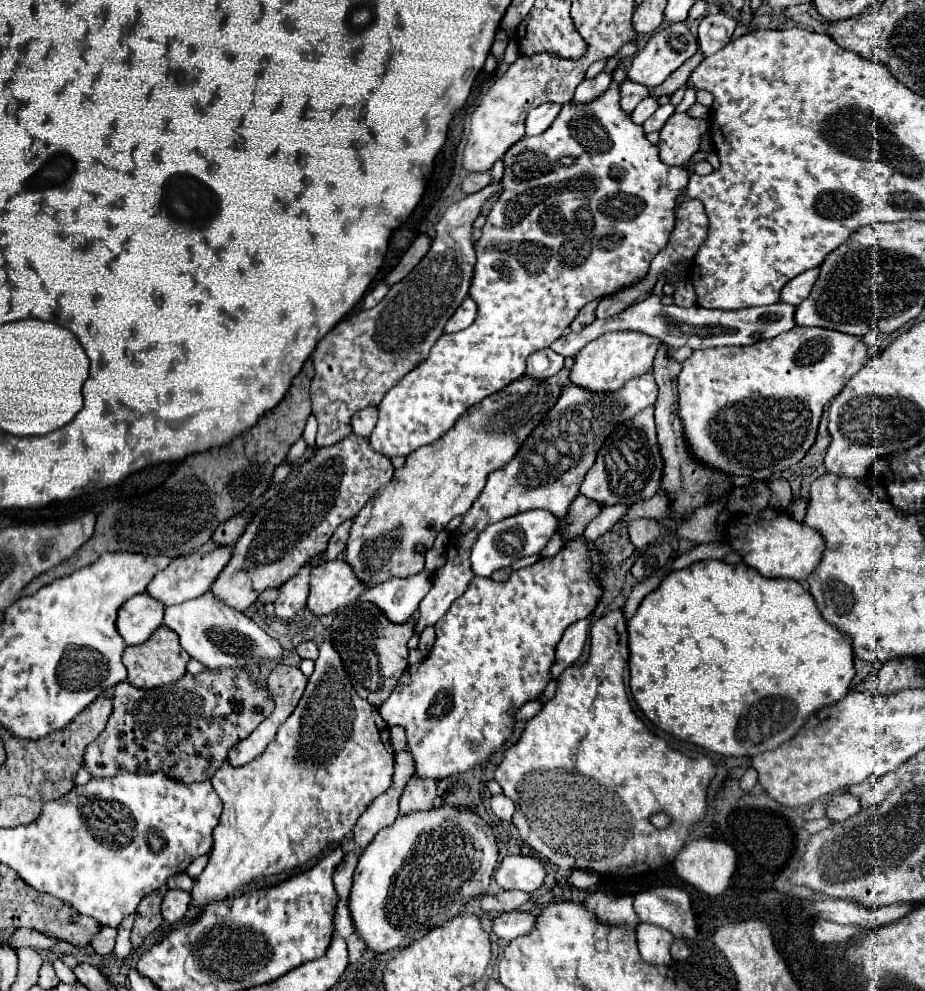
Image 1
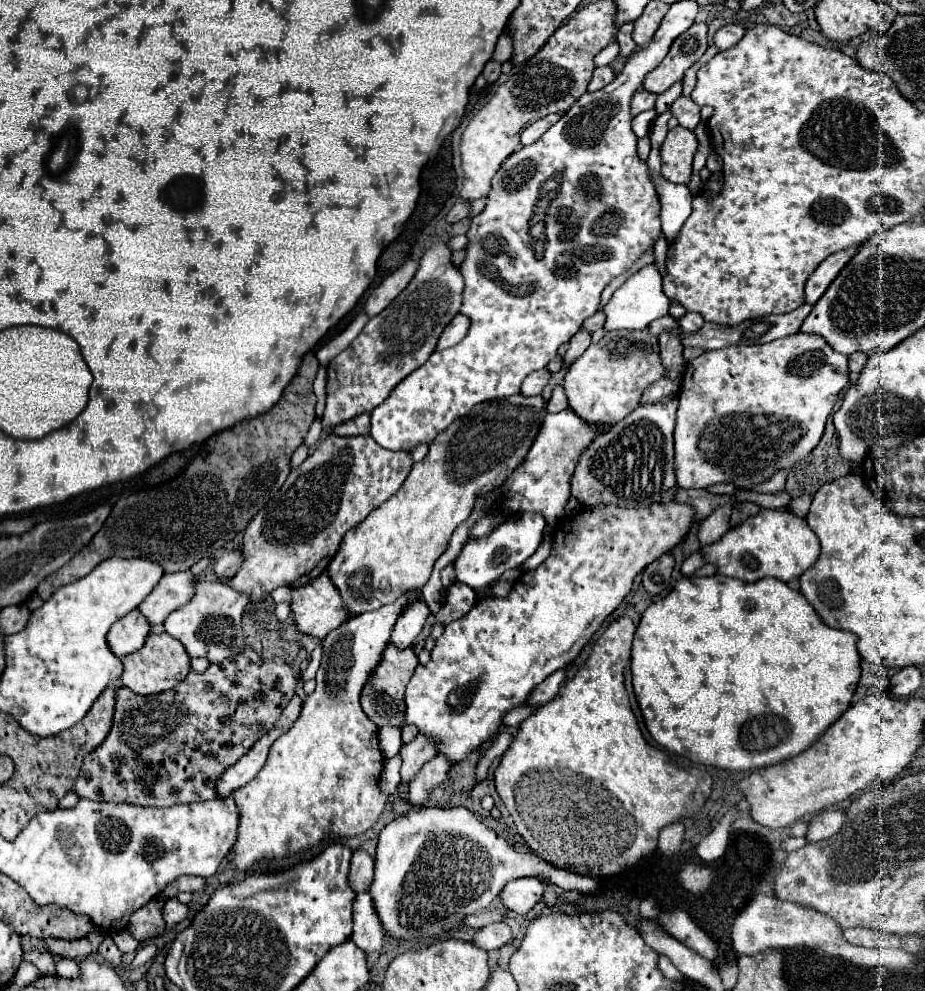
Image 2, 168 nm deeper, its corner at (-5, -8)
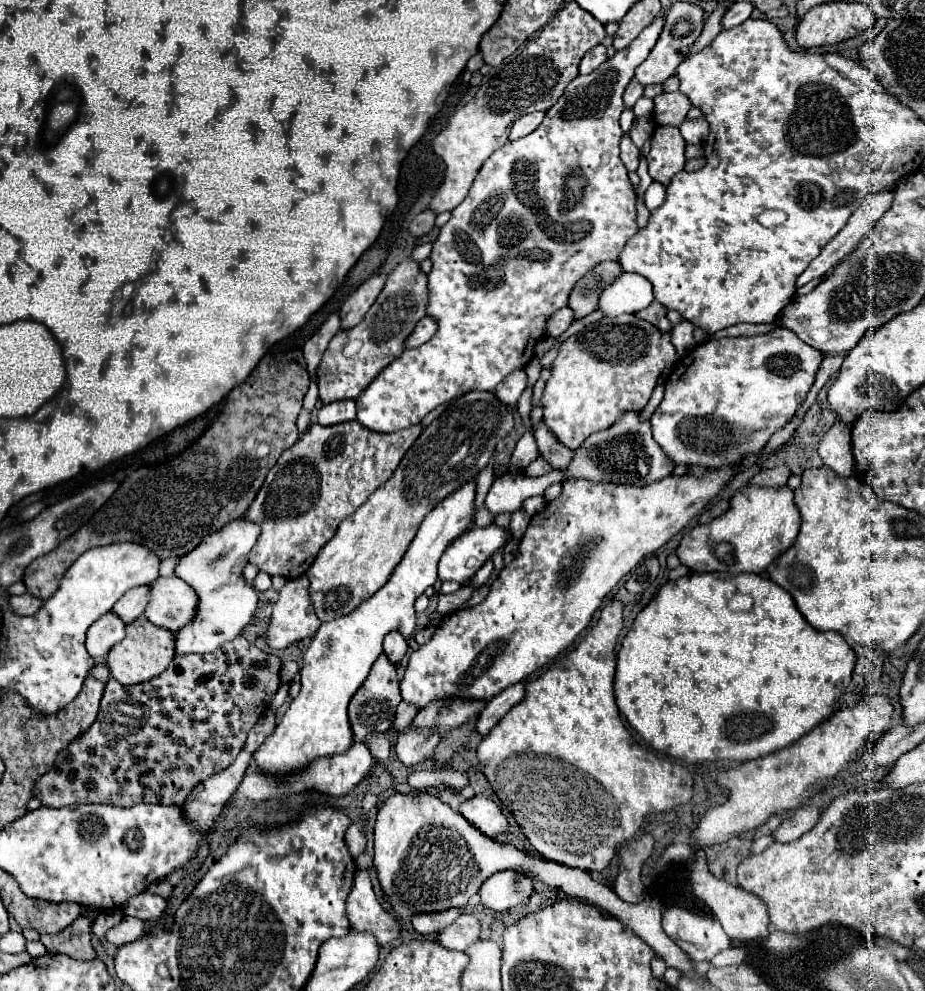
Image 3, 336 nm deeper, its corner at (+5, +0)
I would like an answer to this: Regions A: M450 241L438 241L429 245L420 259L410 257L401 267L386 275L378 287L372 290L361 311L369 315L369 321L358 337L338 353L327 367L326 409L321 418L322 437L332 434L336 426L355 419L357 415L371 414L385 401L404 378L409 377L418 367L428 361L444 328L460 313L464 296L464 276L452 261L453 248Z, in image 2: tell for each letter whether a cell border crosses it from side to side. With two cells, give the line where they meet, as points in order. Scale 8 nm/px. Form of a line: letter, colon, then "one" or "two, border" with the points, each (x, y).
A: two, border (419, 259), (413, 276), (404, 288), (380, 312), (369, 318)

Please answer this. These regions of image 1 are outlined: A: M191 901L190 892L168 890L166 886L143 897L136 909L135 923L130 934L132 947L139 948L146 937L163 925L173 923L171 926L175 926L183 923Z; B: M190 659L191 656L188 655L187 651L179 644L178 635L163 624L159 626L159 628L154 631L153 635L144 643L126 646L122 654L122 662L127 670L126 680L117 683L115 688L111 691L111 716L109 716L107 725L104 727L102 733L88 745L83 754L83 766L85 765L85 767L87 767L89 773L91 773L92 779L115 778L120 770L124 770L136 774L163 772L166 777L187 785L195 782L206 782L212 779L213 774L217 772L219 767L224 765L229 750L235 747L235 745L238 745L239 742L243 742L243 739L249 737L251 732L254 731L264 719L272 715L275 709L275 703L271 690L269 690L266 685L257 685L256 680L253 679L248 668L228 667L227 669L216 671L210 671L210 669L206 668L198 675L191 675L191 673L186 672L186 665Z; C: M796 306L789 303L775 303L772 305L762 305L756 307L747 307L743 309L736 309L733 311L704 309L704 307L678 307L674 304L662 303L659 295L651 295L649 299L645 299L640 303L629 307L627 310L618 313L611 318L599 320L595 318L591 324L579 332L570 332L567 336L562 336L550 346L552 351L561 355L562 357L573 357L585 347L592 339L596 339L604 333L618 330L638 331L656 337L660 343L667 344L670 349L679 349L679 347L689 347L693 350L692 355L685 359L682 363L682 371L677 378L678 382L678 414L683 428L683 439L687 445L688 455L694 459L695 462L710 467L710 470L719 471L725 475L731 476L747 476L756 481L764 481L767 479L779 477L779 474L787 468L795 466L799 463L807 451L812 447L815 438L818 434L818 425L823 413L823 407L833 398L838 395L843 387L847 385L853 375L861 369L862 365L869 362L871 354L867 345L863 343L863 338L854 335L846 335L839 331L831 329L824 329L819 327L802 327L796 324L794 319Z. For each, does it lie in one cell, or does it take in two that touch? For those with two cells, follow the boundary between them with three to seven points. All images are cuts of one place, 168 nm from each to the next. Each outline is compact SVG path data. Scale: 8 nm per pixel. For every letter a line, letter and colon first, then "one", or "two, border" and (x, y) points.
A: two, border (168, 890), (162, 897), (160, 904), (160, 913), (165, 924)
B: two, border (185, 671), (177, 680), (153, 688), (137, 687), (125, 680)
C: two, border (795, 323), (791, 328), (775, 336), (758, 340), (751, 344), (721, 345), (693, 350)

